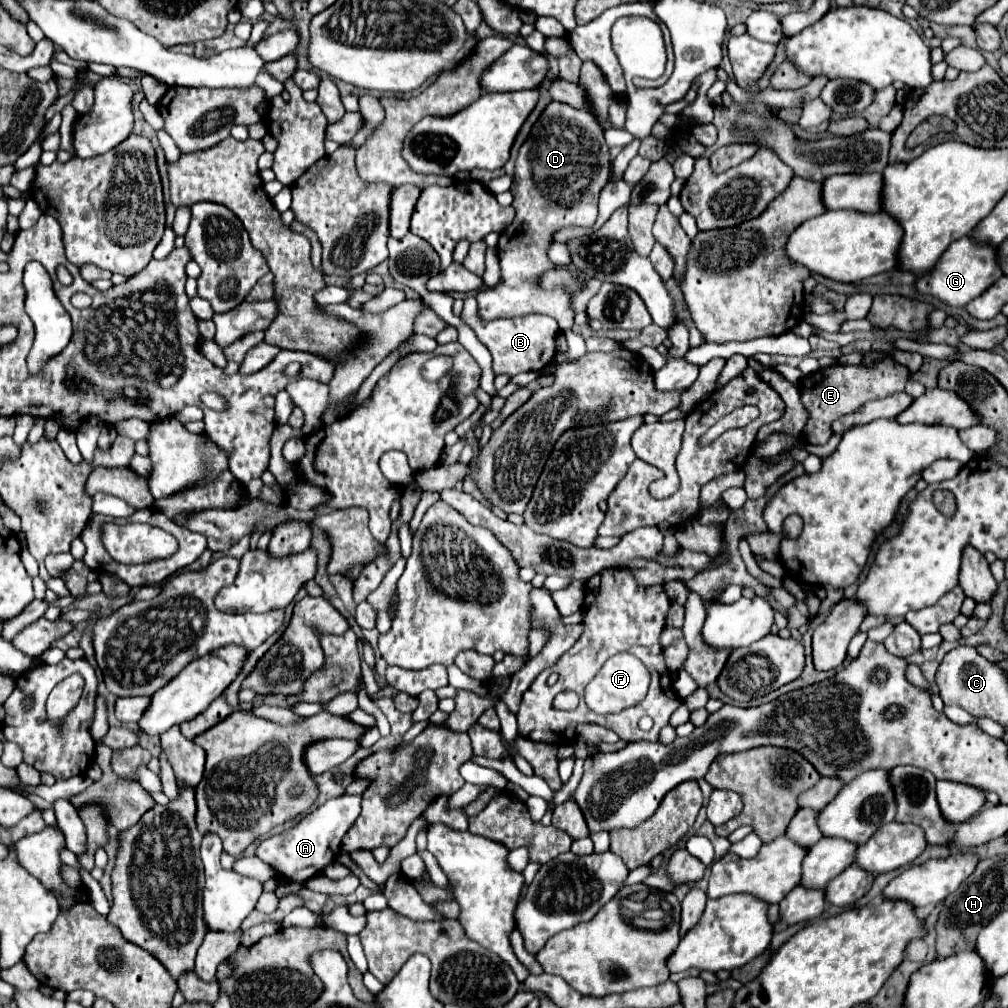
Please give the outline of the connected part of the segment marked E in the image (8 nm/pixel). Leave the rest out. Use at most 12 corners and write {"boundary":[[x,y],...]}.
{"boundary":[[896,360],[832,364],[800,380],[804,440],[826,444],[832,422],[908,380],[936,386],[946,360],[918,374]]}

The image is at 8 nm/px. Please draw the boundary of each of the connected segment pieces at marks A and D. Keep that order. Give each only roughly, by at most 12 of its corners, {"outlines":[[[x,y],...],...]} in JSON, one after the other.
{"outlines":[[[360,794],[324,802],[256,856],[296,882],[336,858]],[[550,102],[516,160],[502,282],[482,318],[574,324],[548,248],[594,226],[610,178],[596,118]]]}

